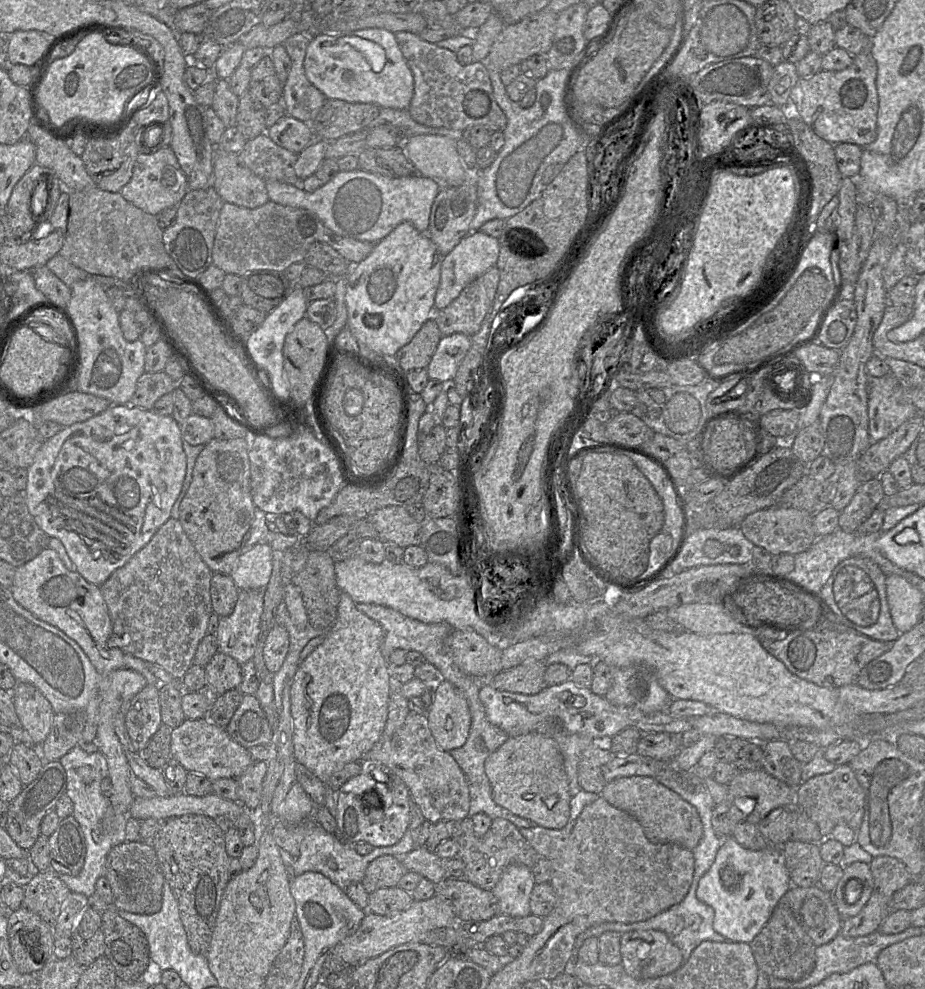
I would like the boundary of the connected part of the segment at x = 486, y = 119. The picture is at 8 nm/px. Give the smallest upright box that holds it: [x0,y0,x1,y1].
[395,32,507,132]

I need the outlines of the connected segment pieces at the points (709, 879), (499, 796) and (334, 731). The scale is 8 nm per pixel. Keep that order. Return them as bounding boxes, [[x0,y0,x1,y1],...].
[[696,836,792,944],[484,733,570,829],[290,592,394,786]]

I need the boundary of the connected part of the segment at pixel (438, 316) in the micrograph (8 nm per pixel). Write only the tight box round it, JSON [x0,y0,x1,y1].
[429,266,499,337]

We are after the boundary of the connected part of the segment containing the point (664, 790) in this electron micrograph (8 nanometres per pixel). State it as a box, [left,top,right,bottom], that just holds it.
[600,777,703,851]

